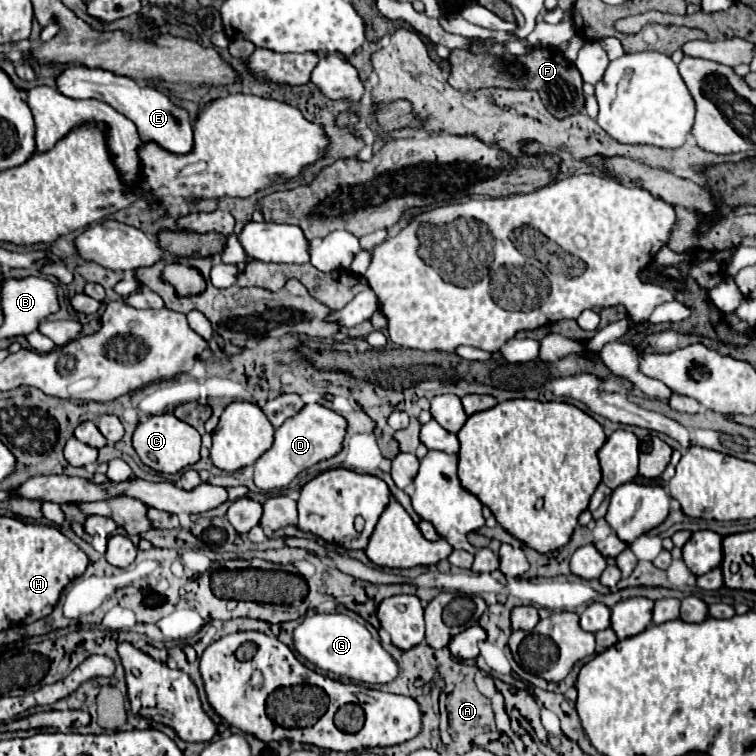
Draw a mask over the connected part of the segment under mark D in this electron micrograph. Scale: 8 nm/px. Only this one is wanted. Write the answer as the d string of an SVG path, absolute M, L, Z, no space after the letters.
M304 404L304 408L288 418L276 432L274 432L274 444L270 450L266 450L254 466L254 484L268 492L276 488L286 488L294 476L310 466L314 466L320 460L332 458L342 448L342 438L346 432L346 420L336 414L334 410L322 406L322 404Z

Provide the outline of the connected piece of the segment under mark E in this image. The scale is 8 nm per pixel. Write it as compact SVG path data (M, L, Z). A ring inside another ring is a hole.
M74 64L64 68L56 76L56 90L68 98L94 98L94 100L102 100L110 104L112 108L116 108L118 112L122 112L126 118L130 118L136 124L140 138L144 142L148 140L160 142L160 146L176 154L184 154L192 148L192 124L190 124L188 112L144 80L118 76L102 68L88 68L82 64Z

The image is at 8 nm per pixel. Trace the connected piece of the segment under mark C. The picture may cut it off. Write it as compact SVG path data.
M160 414L150 416L146 422L140 422L134 432L134 450L140 456L140 460L150 466L152 470L158 470L162 474L176 474L200 458L200 434L196 428L188 426L186 422L178 420L174 414Z

